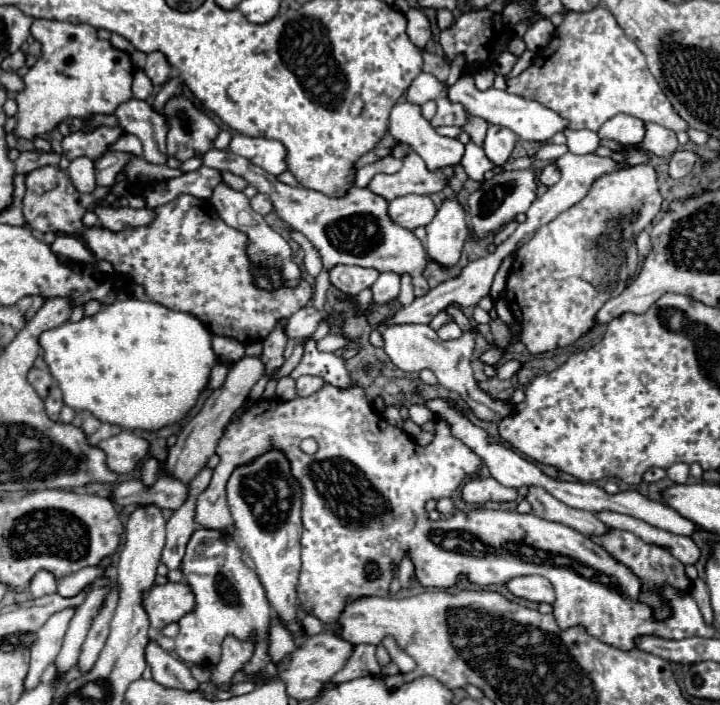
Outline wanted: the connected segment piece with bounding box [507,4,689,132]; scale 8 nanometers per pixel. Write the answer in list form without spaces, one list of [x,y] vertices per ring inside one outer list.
[[[601,4],[583,14],[567,12],[553,40],[537,52],[533,64],[517,78],[507,80],[507,92],[537,100],[563,114],[571,130],[599,130],[601,124],[619,112],[643,122],[661,124],[673,132],[687,130],[687,122],[675,114],[667,96],[659,90],[647,68],[645,56],[619,28],[613,14]]]

